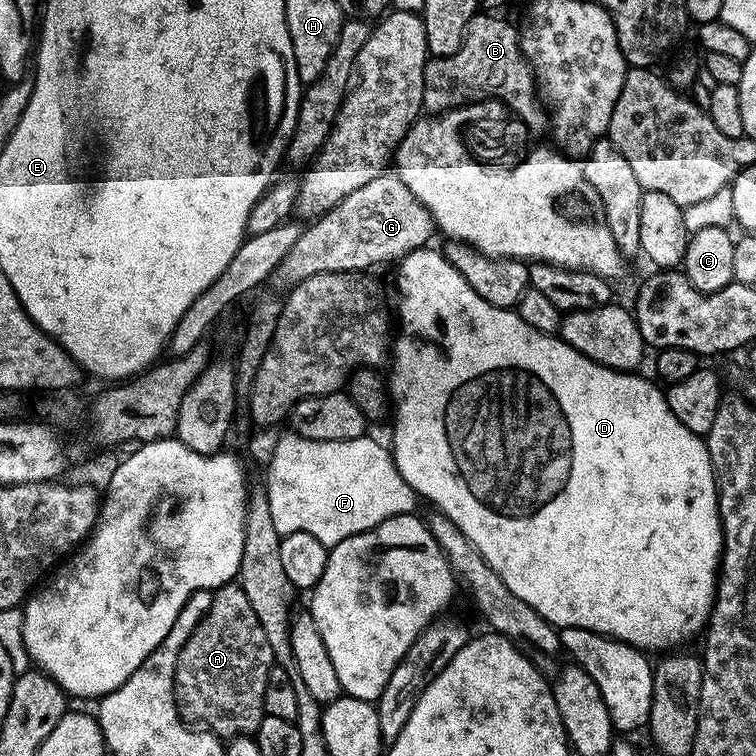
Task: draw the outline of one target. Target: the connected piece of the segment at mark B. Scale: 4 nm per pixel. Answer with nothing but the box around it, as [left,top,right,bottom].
[424,14,550,128]

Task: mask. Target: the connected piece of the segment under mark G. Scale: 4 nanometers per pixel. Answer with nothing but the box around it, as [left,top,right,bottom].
[278,174,437,285]

